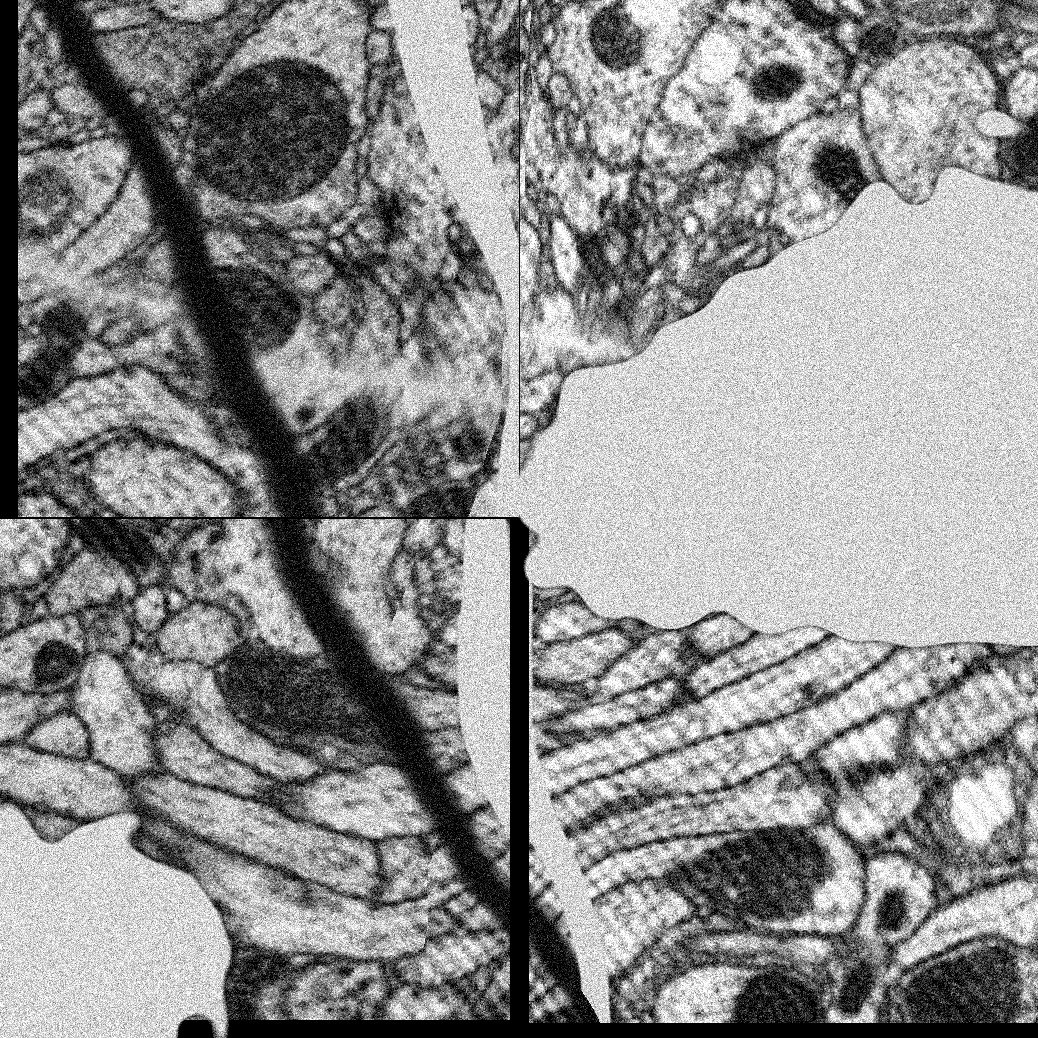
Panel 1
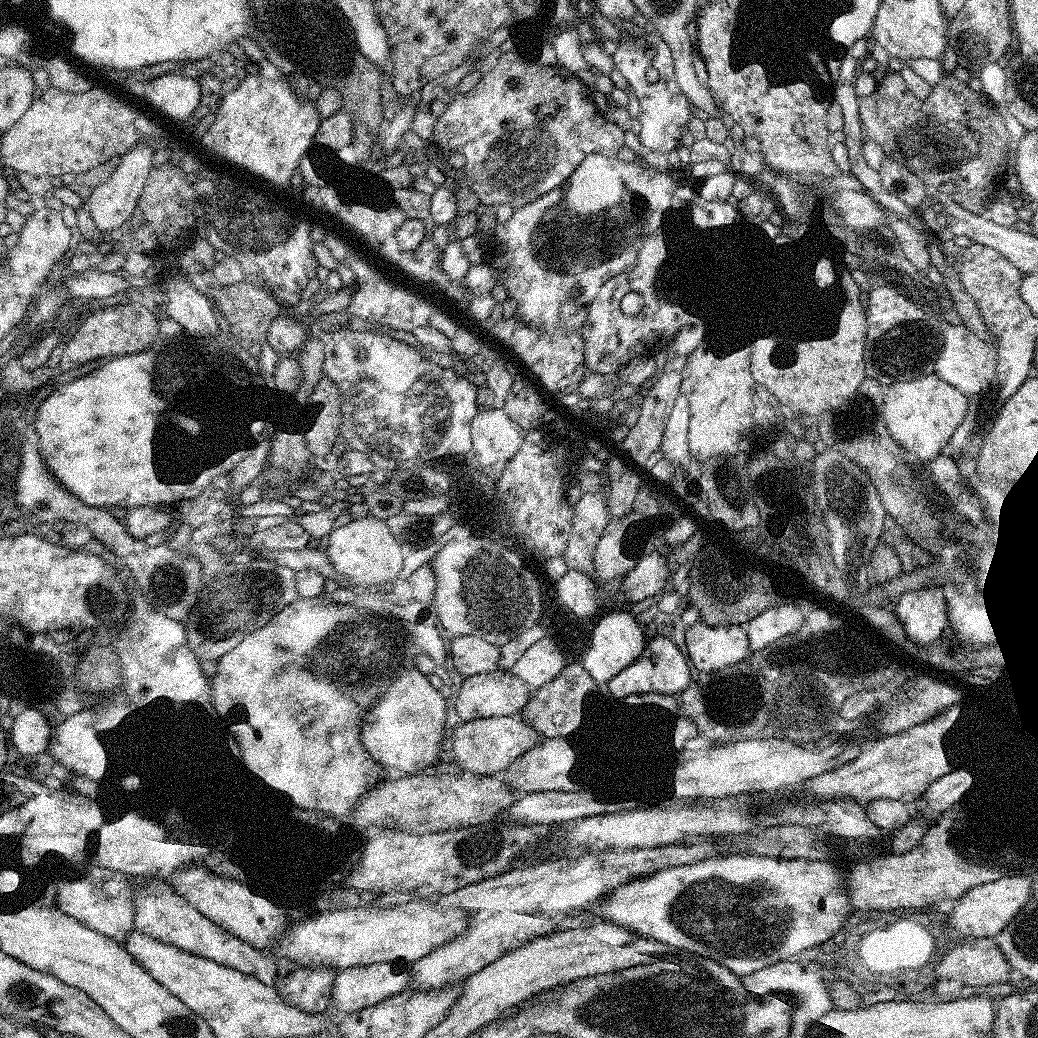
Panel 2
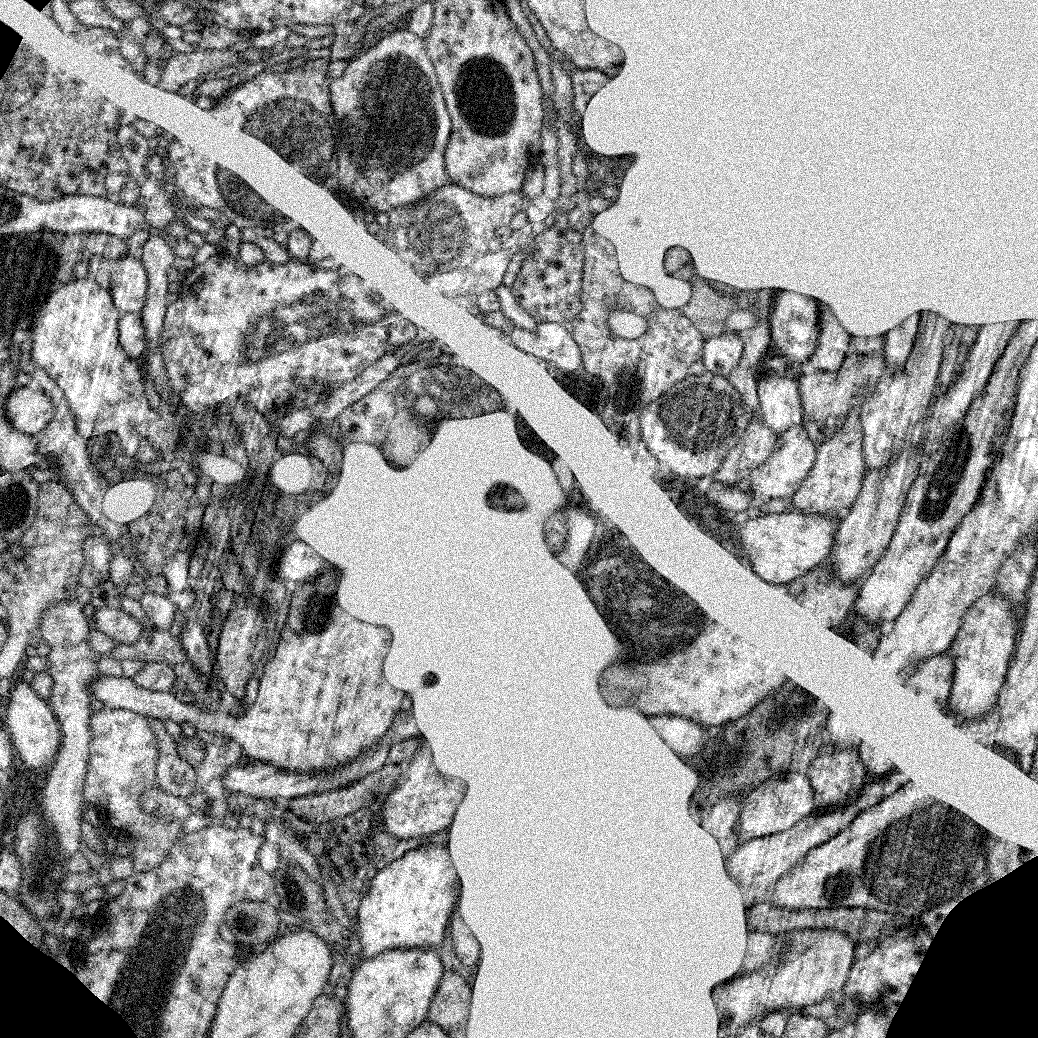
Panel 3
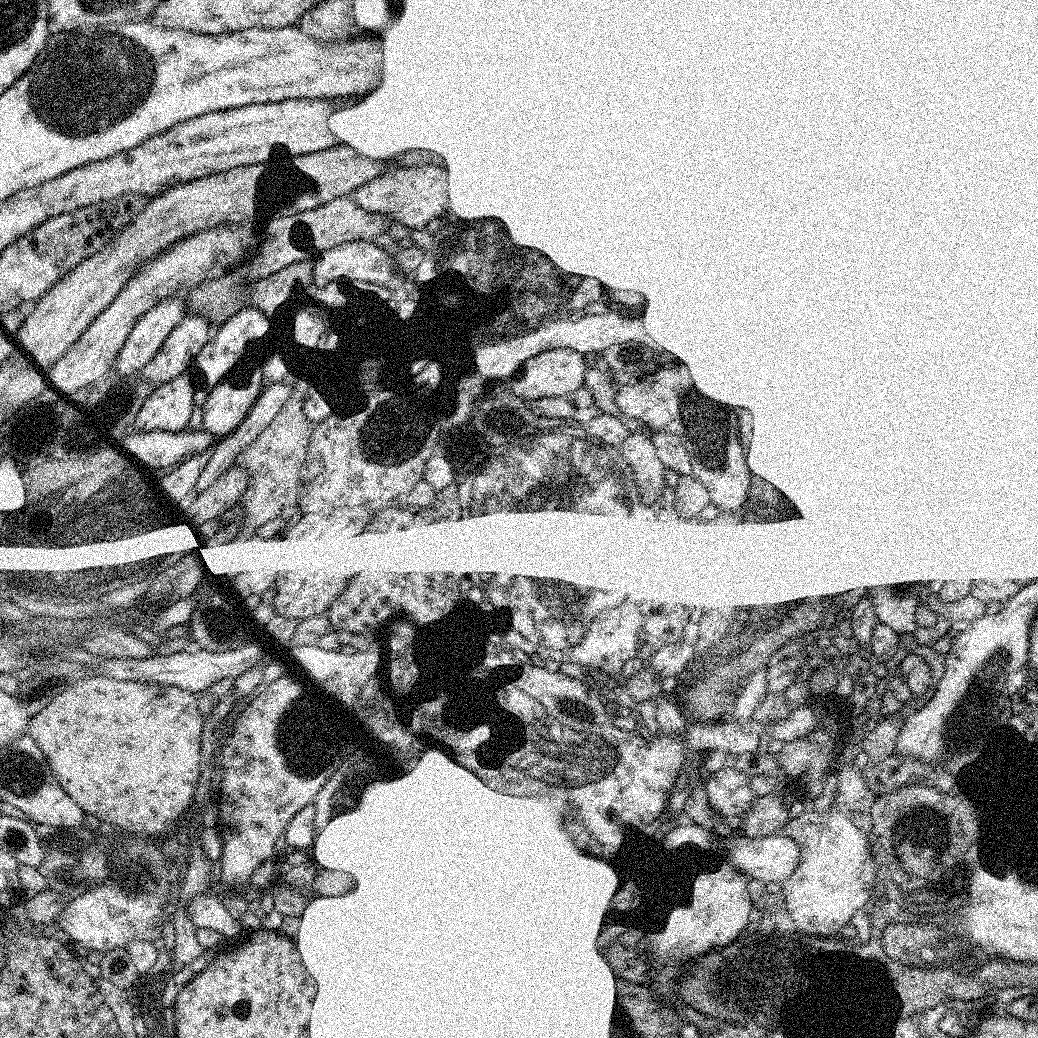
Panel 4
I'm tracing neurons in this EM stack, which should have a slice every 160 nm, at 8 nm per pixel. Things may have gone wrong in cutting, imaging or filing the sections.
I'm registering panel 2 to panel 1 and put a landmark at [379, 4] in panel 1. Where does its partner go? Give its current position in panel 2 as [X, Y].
[303, 126]

